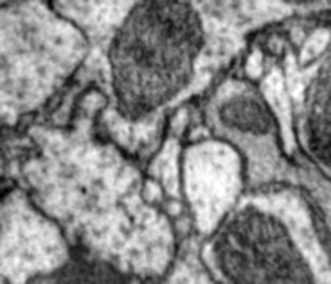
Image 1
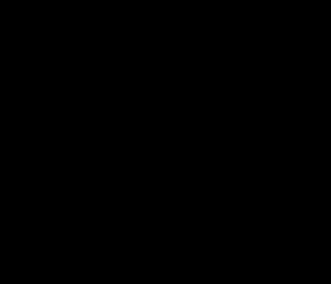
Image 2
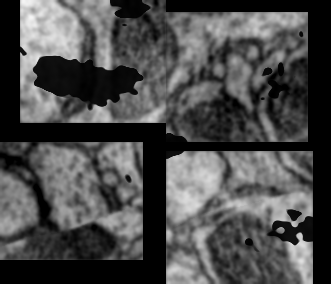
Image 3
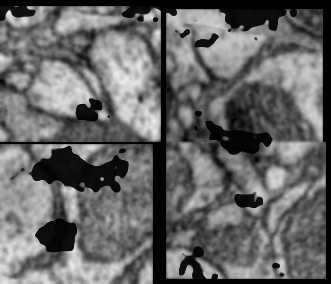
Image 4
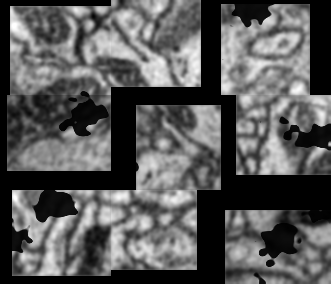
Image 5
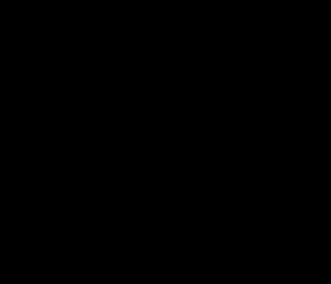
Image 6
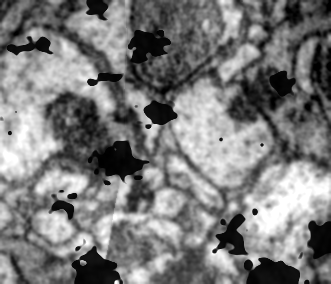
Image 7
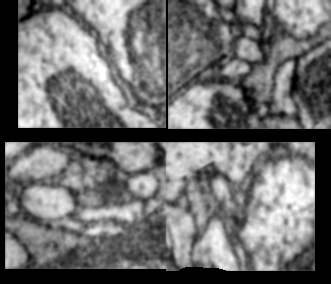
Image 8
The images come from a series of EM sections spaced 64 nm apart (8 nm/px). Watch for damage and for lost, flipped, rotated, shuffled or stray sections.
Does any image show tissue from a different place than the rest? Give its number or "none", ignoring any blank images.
5

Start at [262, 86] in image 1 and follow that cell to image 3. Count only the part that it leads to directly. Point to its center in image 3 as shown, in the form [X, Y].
[240, 73]

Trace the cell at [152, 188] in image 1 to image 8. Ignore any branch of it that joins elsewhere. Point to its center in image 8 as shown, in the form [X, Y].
[143, 183]

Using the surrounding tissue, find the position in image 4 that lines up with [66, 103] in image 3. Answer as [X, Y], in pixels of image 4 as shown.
[26, 252]

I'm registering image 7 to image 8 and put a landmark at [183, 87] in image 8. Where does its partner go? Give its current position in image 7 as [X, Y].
[197, 65]

